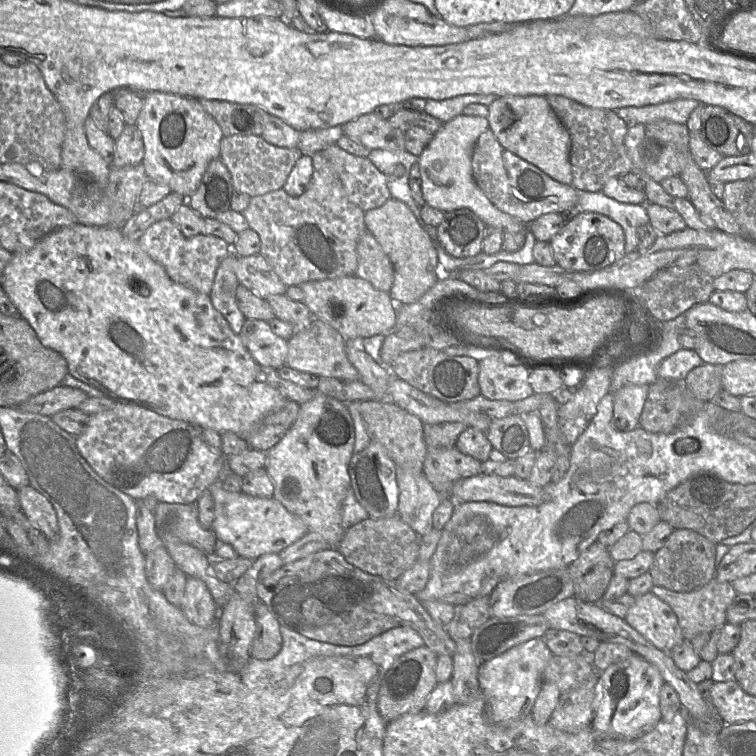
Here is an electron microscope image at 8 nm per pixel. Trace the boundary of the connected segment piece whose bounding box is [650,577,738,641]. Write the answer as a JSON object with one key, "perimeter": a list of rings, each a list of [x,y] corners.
{"perimeter":[[[715,577],[706,585],[691,592],[676,592],[661,586],[653,586],[651,593],[666,602],[678,618],[685,641],[696,635],[721,628],[726,623],[726,612],[738,593],[731,583],[719,581]]]}

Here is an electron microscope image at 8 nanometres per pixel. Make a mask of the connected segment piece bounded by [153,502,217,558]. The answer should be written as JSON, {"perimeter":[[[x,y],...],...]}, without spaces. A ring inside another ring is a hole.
{"perimeter":[[[158,502],[153,515],[162,546],[168,539],[178,539],[194,546],[209,558],[214,555],[217,538],[211,528],[204,528],[200,524],[197,502]]]}

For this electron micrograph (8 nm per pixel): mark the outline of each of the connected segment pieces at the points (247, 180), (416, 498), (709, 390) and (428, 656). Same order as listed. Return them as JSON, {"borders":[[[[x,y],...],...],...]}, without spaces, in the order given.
{"borders":[[[[233,135],[223,138],[220,159],[231,174],[234,191],[255,197],[281,189],[302,155],[297,147],[278,147],[266,142],[260,135]]],[[[397,468],[399,518],[421,538],[432,528],[432,514],[442,501],[423,471]]],[[[703,363],[685,377],[687,388],[704,402],[713,401],[722,389],[723,365]]],[[[425,645],[406,652],[394,661],[382,678],[377,695],[377,709],[388,724],[406,713],[423,710],[427,698],[438,683],[436,663],[436,654]]]]}

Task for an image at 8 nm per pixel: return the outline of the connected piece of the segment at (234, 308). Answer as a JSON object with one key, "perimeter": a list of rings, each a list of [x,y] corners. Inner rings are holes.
{"perimeter":[[[232,252],[222,261],[209,294],[213,307],[223,315],[236,334],[240,334],[246,320],[236,300],[236,290],[240,285],[236,274],[238,257]]]}

